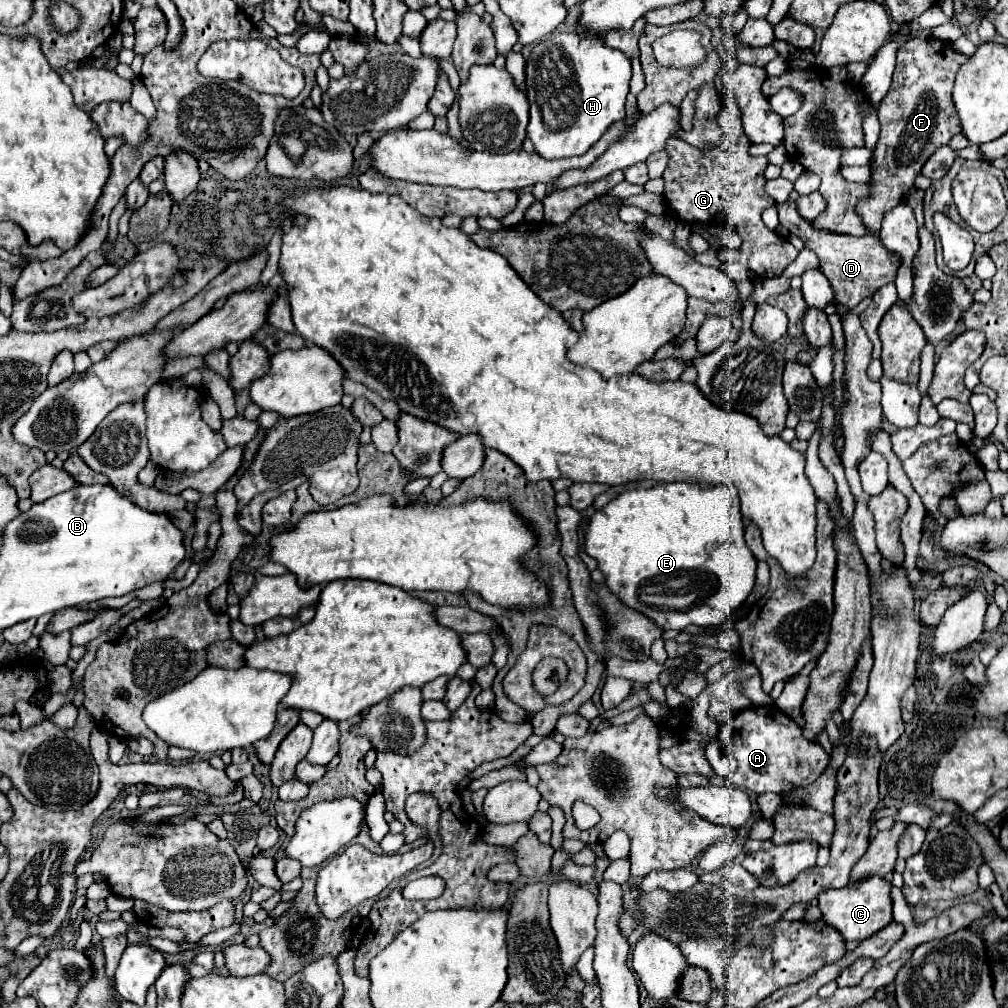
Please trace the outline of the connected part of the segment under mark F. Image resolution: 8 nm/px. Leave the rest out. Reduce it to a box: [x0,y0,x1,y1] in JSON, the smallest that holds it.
[857,37,971,235]

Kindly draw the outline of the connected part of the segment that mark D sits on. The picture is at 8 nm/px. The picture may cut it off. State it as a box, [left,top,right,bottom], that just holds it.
[777,201,899,309]

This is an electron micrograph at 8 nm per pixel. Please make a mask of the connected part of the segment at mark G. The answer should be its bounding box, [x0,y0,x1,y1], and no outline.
[663,103,799,279]

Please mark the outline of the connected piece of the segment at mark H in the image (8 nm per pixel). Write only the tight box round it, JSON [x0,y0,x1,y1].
[525,31,631,159]

